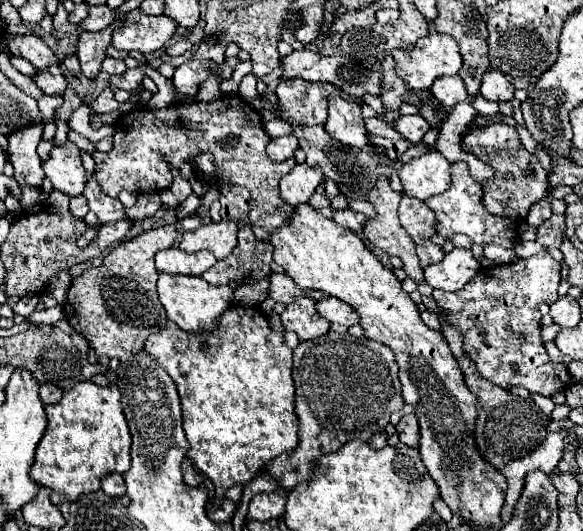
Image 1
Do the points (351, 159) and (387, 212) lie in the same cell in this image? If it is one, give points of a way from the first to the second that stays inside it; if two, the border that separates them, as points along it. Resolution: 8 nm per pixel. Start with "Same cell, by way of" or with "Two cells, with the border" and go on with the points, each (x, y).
Two cells, with the border (366, 199), (368, 193), (375, 187), (376, 179), (379, 176), (385, 175), (389, 177)

